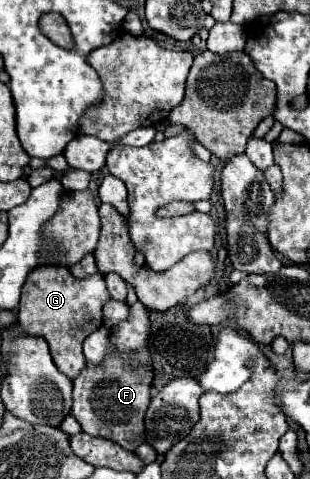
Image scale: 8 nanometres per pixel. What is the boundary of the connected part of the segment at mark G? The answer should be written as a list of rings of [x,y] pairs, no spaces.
[[[38,266],[28,274],[18,306],[18,324],[30,336],[40,336],[48,342],[54,364],[70,380],[86,366],[82,342],[102,324],[102,306],[110,300],[102,274],[88,278],[74,278],[60,266]]]

